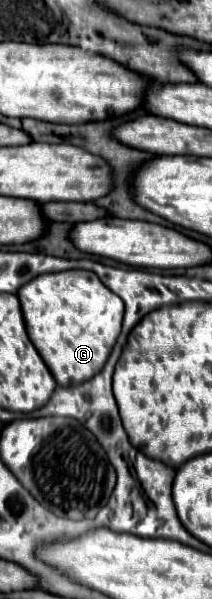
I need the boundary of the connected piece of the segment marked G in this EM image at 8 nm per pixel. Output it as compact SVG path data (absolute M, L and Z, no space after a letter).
M60 271L38 275L18 291L18 299L28 337L38 353L44 353L44 363L58 385L78 385L102 371L122 327L124 305L116 293L110 293L110 289L94 277L94 273Z

